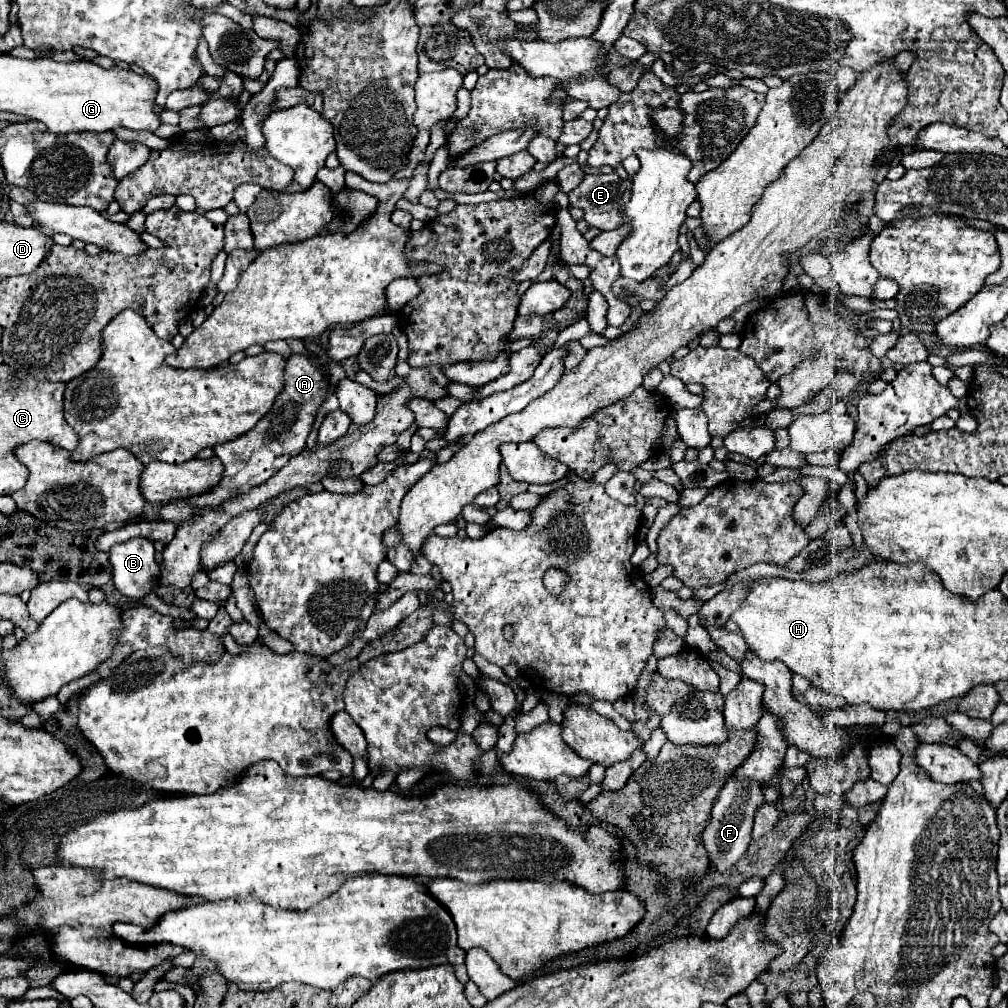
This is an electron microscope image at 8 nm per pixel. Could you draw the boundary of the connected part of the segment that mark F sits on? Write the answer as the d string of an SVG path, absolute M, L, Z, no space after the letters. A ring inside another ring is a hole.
M730 775L730 779L726 779L724 787L720 789L716 803L712 807L712 819L702 833L702 841L710 855L710 865L720 873L728 871L748 849L756 809L764 805L762 791L764 787L758 787L758 783L742 783L742 779L734 779L734 775Z

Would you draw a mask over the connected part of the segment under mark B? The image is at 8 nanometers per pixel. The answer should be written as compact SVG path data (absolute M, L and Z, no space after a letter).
M142 537L110 549L112 579L124 597L140 601L154 591L154 579L158 579L158 563L154 553L152 541Z

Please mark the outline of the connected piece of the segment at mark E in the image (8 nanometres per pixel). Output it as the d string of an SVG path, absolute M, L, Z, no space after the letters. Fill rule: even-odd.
M586 175L570 193L570 207L582 209L584 221L600 231L622 225L622 207L630 201L630 179L610 175Z

